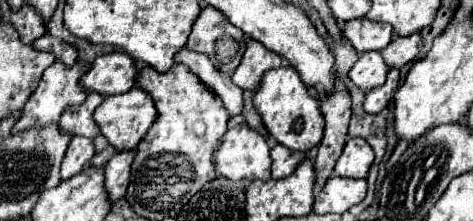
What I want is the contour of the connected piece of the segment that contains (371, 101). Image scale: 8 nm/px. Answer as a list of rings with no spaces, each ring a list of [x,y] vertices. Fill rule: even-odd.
[[[390,69],[388,73],[388,79],[384,85],[372,89],[368,95],[366,95],[366,101],[364,101],[364,109],[372,115],[380,113],[382,109],[388,107],[390,99],[392,99],[392,93],[398,89],[400,85],[400,71],[398,69]]]

